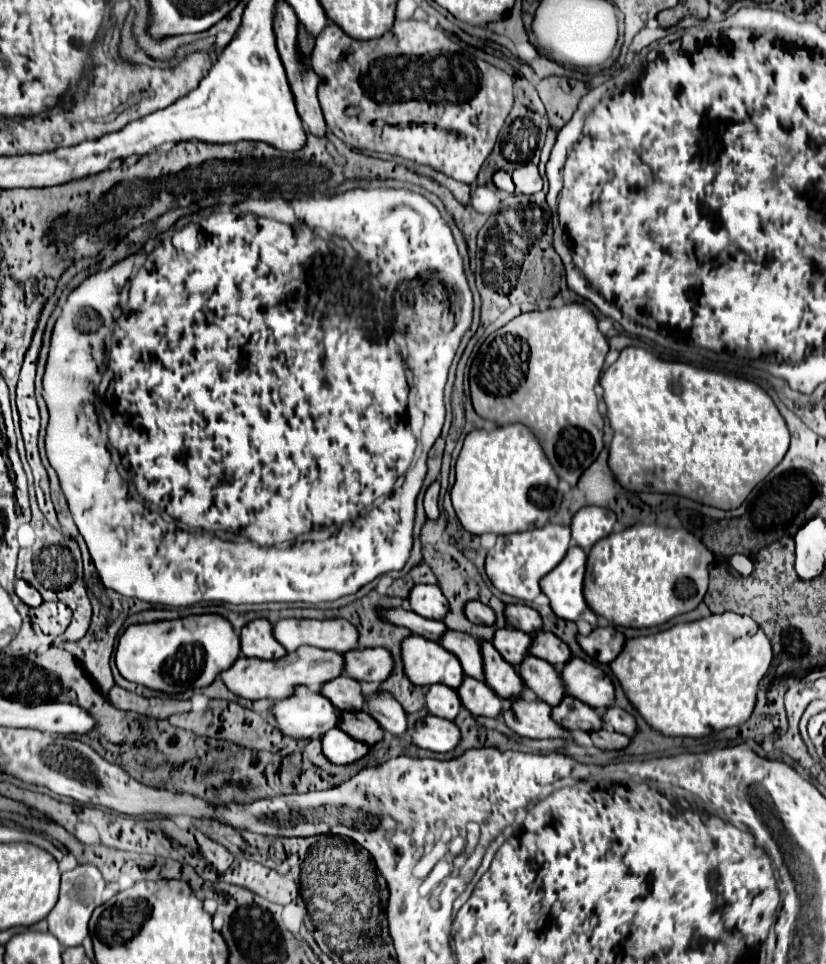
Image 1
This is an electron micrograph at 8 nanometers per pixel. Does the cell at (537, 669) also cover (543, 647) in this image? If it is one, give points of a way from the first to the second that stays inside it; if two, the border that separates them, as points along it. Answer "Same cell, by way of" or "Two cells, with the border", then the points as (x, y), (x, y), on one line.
Two cells, with the border (531, 655), (536, 656), (536, 658), (541, 658), (542, 660), (546, 660), (546, 662), (549, 662), (550, 664), (552, 664), (552, 666), (560, 668)

